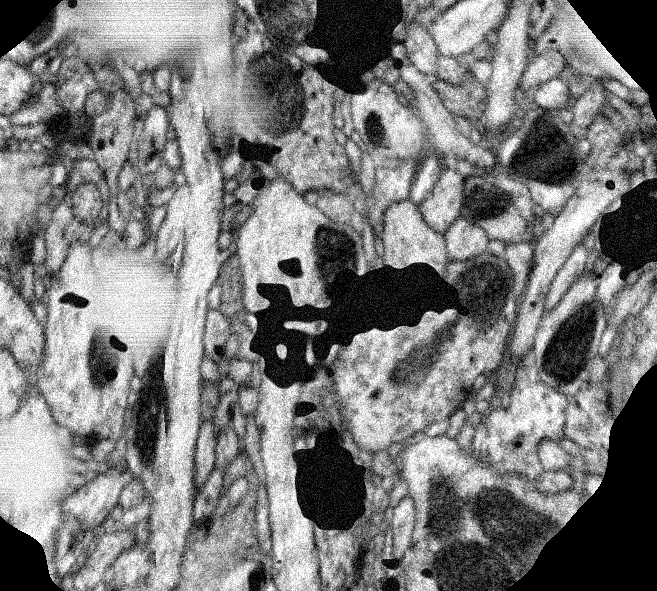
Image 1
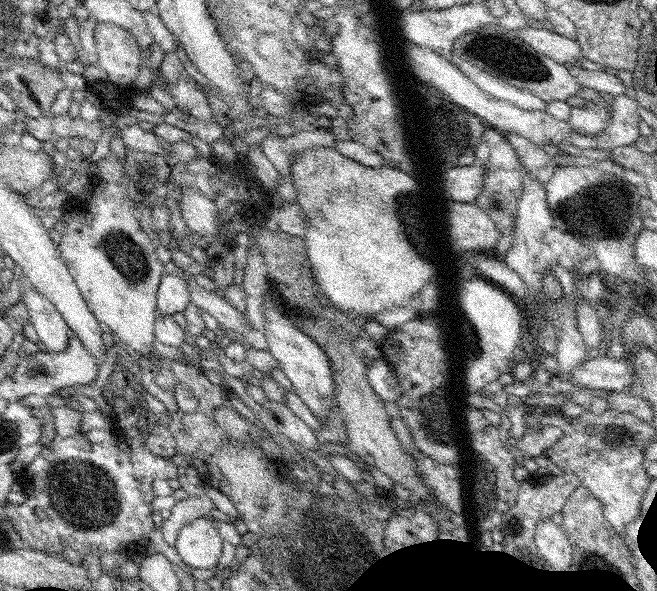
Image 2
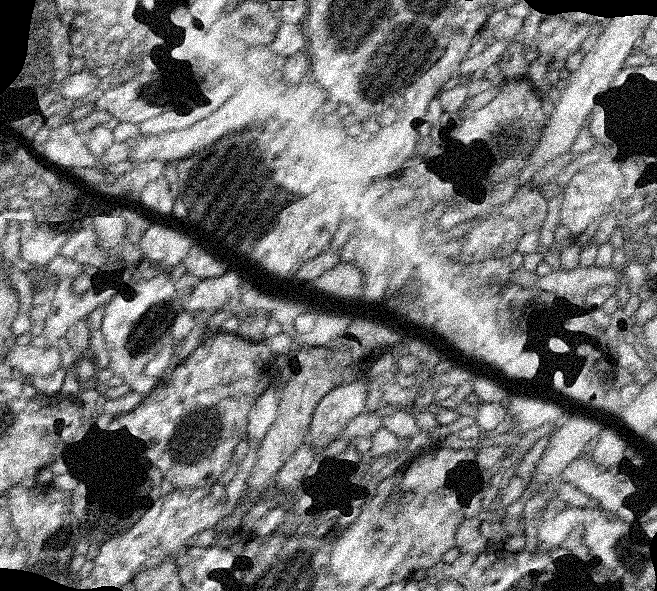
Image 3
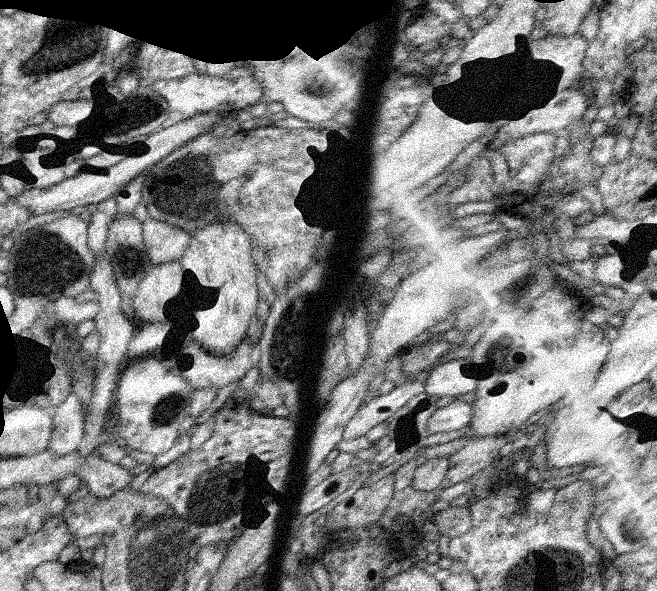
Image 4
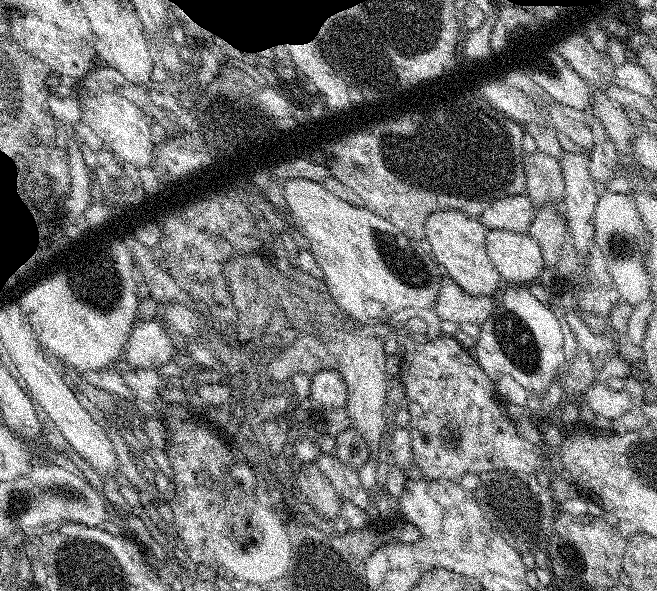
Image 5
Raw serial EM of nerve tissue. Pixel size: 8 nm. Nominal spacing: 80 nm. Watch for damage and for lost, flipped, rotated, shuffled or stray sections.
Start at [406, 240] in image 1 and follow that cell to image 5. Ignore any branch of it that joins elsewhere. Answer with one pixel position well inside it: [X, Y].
[456, 240]

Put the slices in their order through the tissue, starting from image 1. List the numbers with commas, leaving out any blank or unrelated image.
1, 4, 2, 3, 5

